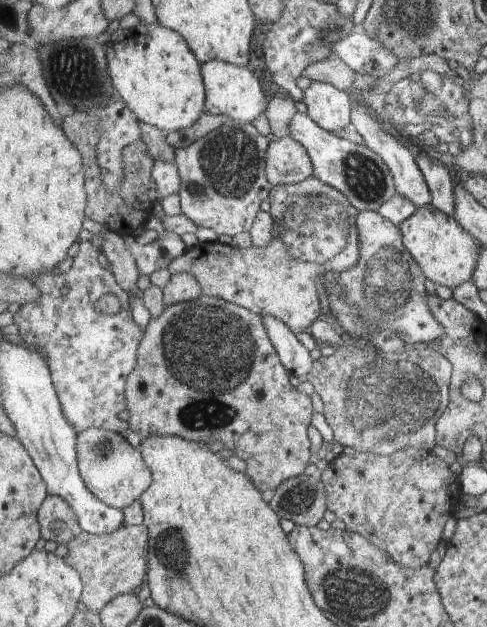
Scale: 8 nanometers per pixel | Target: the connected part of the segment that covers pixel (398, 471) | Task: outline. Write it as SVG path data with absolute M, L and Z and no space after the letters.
M405 448L403 451L390 454L366 453L359 451L359 449L354 450L353 453L341 453L321 472L321 478L328 493L328 510L332 511L339 520L345 523L346 529L350 532L360 533L368 539L375 540L380 548L388 551L391 558L408 568L418 568L429 563L431 553L435 551L435 547L437 547L437 545L441 543L441 539L443 539L443 527L445 527L445 523L447 523L449 517L453 516L455 511L457 511L461 497L464 496L459 470L455 466L447 465L443 459L439 459L439 457L428 448Z

